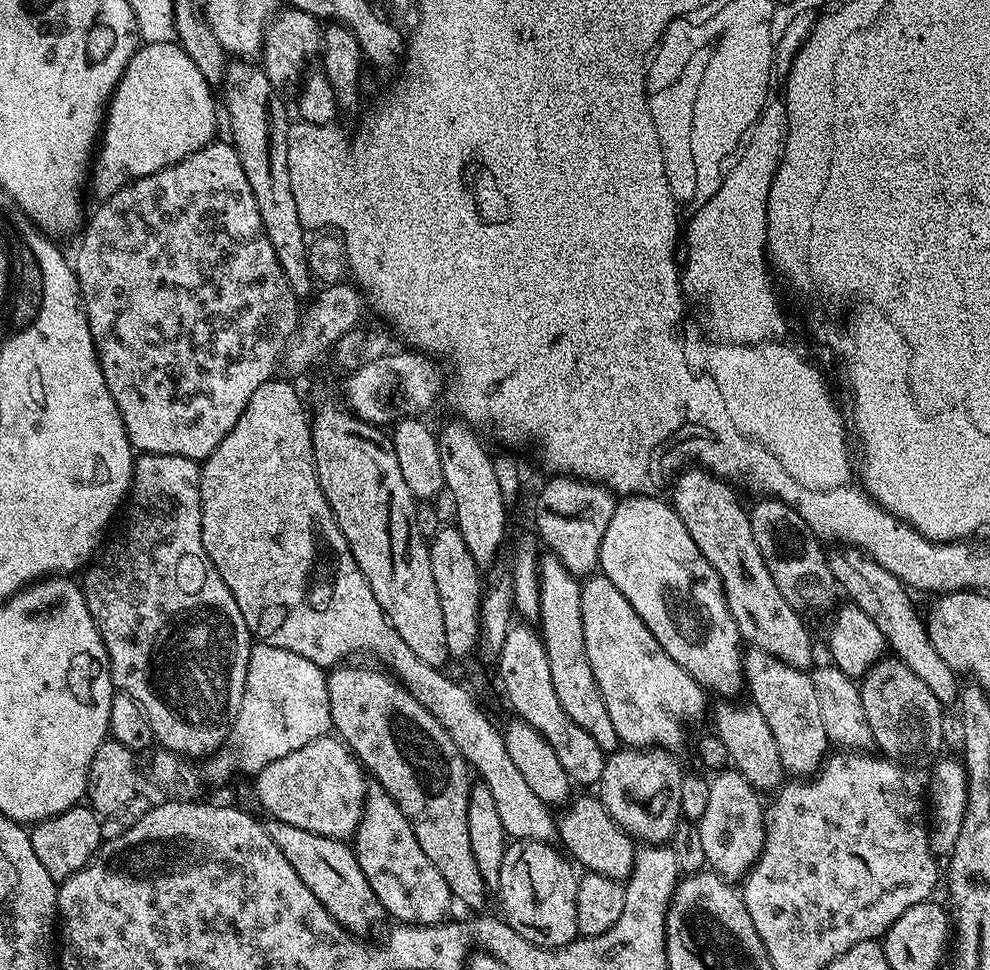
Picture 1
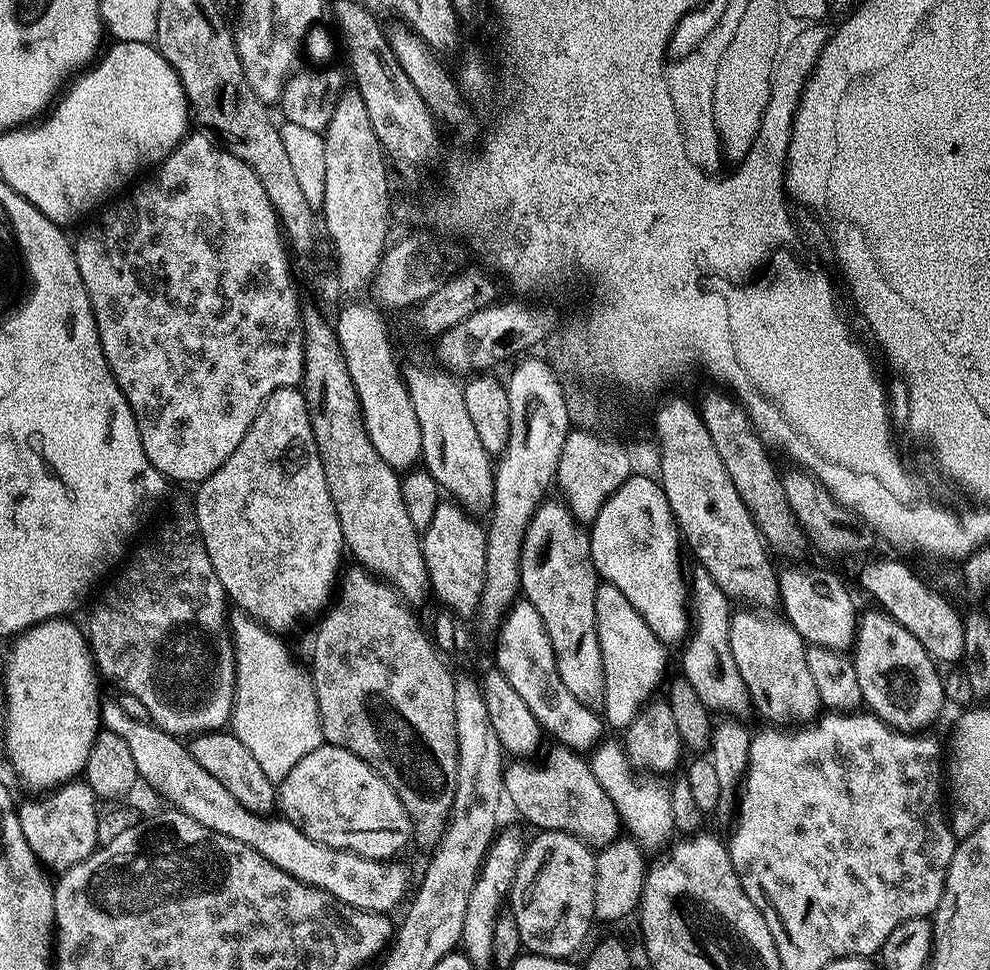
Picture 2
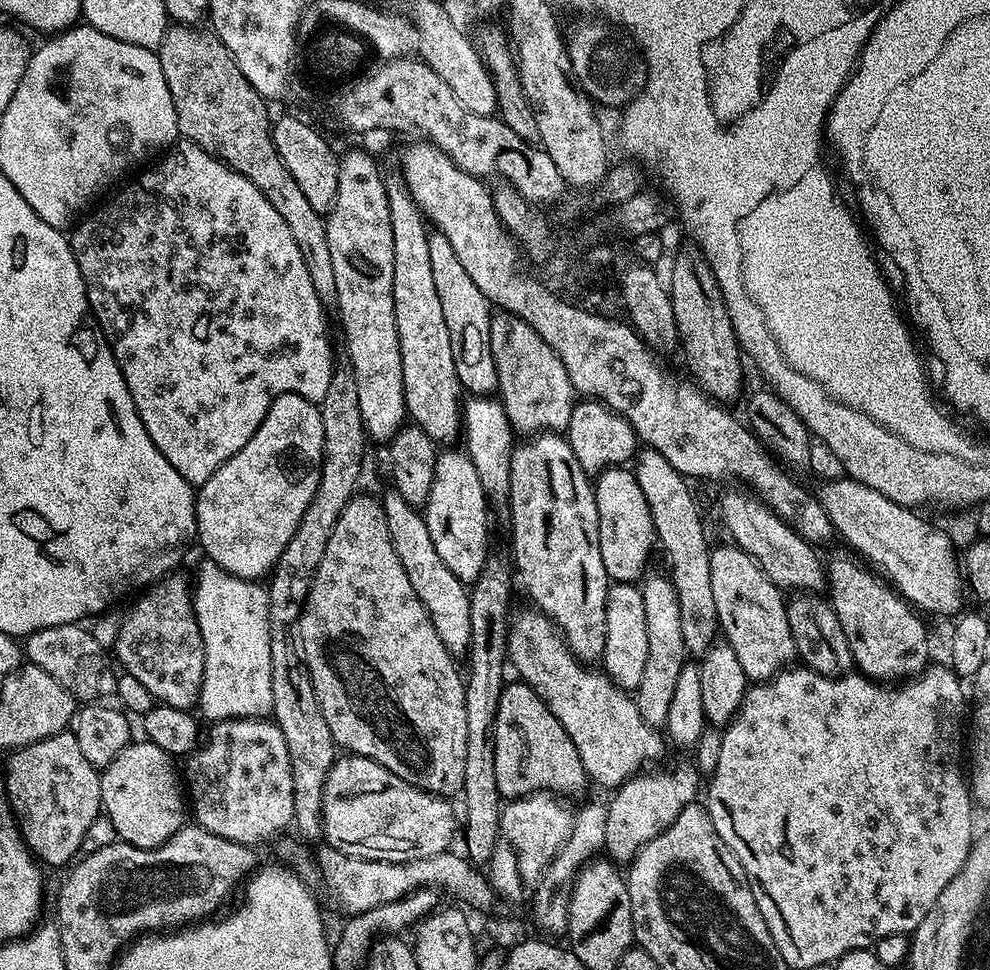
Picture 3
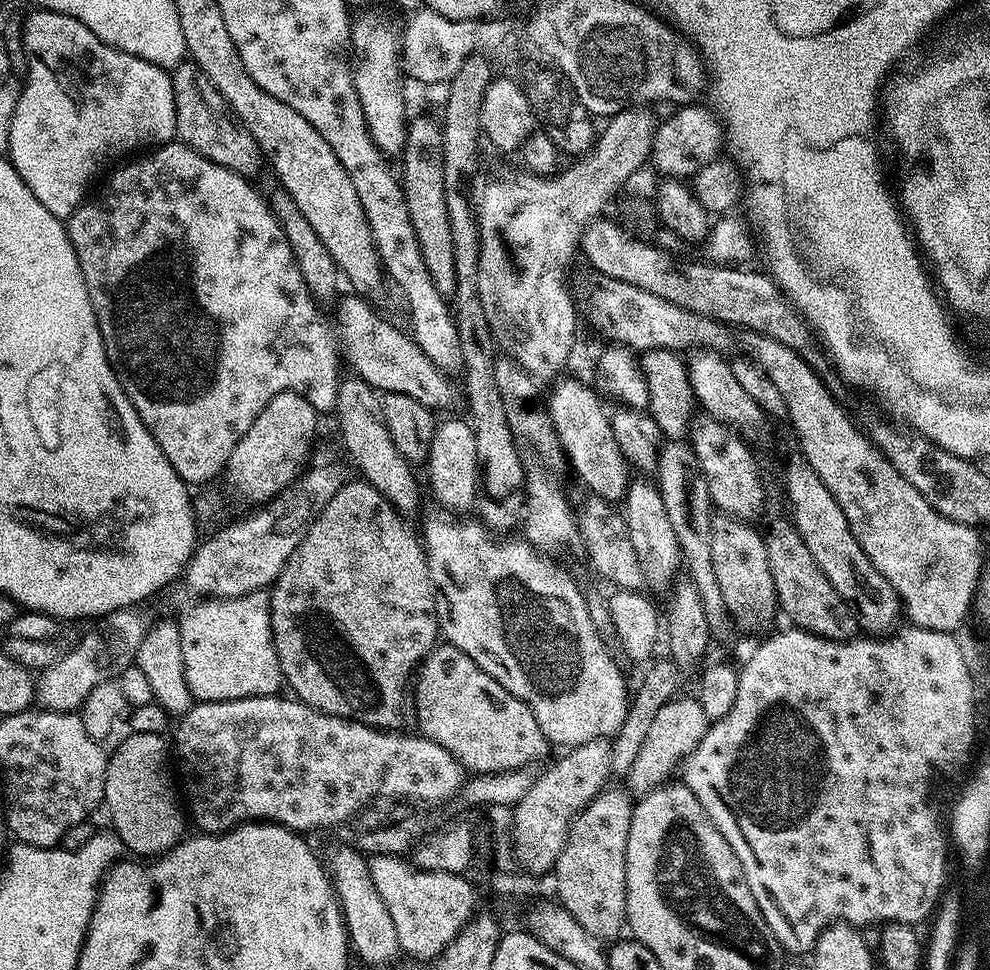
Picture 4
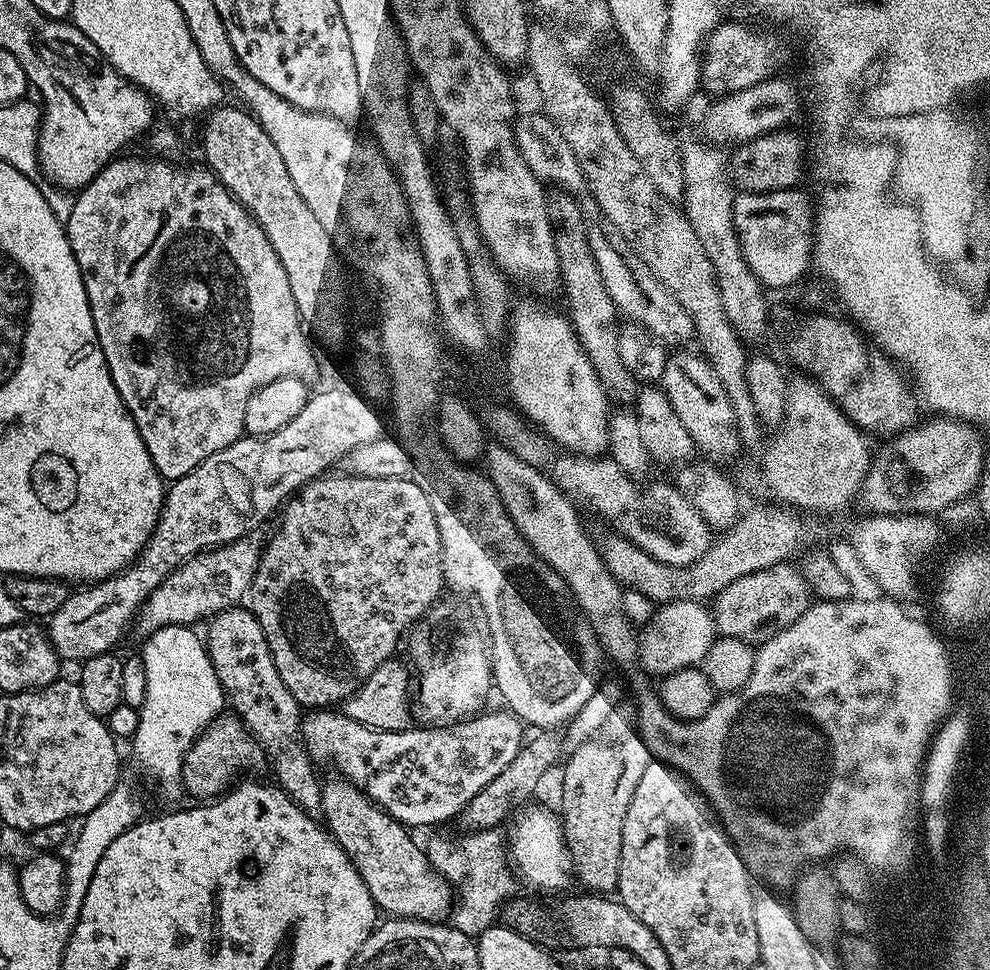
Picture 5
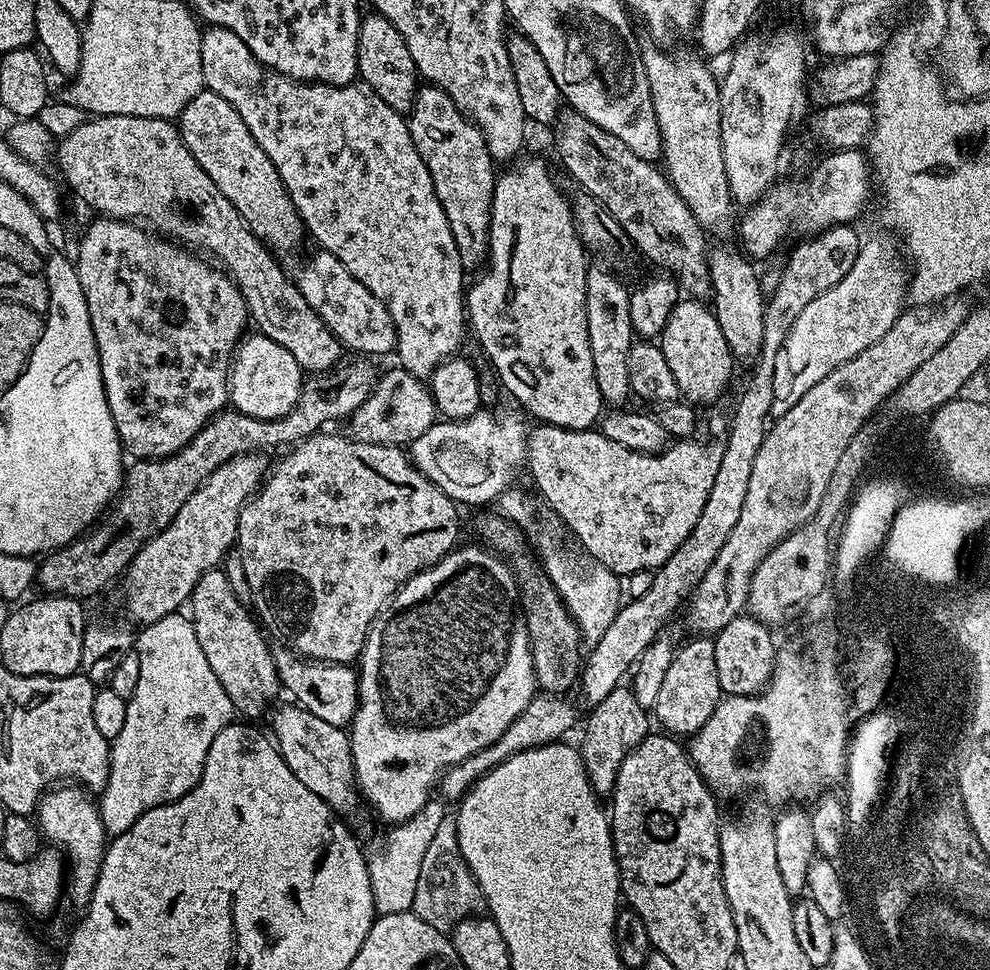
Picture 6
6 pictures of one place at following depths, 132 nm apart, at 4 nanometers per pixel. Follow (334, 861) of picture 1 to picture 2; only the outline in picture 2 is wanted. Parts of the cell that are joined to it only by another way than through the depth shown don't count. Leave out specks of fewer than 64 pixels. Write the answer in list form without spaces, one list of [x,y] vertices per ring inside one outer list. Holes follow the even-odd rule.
[[[231,730],[197,732],[187,741],[187,746],[194,760],[204,770],[214,774],[214,778],[218,778],[218,782],[222,782],[222,786],[226,786],[226,790],[230,790],[230,794],[234,794],[234,798],[242,802],[242,806],[246,806],[251,812],[261,814],[271,813],[277,807],[277,785],[270,778],[266,778],[254,754],[250,754],[250,750],[246,750],[242,742],[238,742]]]

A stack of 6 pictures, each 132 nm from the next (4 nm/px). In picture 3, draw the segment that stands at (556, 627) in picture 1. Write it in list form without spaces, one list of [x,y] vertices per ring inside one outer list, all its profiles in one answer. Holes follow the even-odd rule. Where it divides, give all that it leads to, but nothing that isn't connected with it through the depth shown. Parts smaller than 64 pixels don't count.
[[[542,432],[532,434],[527,437],[525,444],[517,443],[512,450],[510,458],[510,494],[508,495],[508,511],[507,515],[512,516],[512,552],[511,559],[514,561],[514,572],[524,583],[524,588],[528,591],[528,596],[533,600],[535,607],[544,615],[552,619],[552,623],[560,629],[561,636],[568,643],[570,651],[576,657],[585,662],[596,662],[604,655],[604,647],[606,646],[606,594],[610,577],[606,566],[602,566],[602,554],[600,553],[600,535],[598,534],[598,506],[596,505],[596,494],[594,491],[593,481],[590,479],[589,473],[582,470],[582,466],[578,466],[578,458],[574,458],[574,454],[570,450],[567,439],[563,435],[555,432]]]

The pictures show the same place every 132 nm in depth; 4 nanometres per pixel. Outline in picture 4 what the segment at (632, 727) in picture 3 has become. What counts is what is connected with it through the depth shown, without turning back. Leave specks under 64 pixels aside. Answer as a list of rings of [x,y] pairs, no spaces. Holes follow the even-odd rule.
[[[452,514],[439,515],[432,516],[425,522],[424,532],[422,528],[422,543],[428,558],[428,573],[432,579],[432,586],[436,590],[439,607],[442,609],[439,621],[443,639],[467,654],[479,668],[486,670],[486,674],[490,674],[490,678],[494,678],[506,690],[510,690],[512,696],[517,696],[519,700],[526,702],[534,714],[542,734],[548,739],[549,745],[564,744],[563,747],[569,749],[576,748],[591,740],[614,737],[627,716],[630,688],[628,690],[624,685],[624,676],[620,673],[615,658],[608,653],[608,648],[604,645],[607,644],[605,637],[601,636],[600,631],[594,626],[592,615],[588,609],[588,600],[576,589],[575,582],[564,577],[563,570],[552,561],[555,559],[549,558],[545,553],[533,548],[523,538],[517,538],[517,540],[501,538],[476,518],[457,518]]]

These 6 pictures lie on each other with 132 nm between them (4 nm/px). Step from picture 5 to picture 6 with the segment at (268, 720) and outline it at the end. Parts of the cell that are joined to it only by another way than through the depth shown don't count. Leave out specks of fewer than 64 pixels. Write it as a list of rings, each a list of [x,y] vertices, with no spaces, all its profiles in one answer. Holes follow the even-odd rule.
[[[219,567],[211,568],[198,578],[198,586],[194,586],[192,591],[191,608],[190,619],[194,634],[198,634],[198,646],[202,646],[202,654],[206,654],[210,670],[214,670],[218,682],[222,682],[222,690],[226,690],[233,709],[239,715],[241,712],[244,718],[260,716],[264,711],[267,713],[272,695],[282,688],[270,640],[249,605],[236,597],[234,586],[230,586],[228,576]]]

